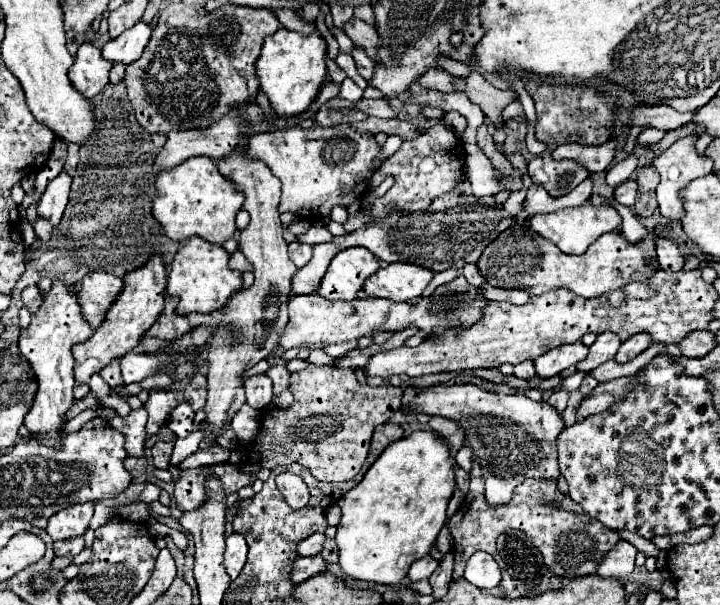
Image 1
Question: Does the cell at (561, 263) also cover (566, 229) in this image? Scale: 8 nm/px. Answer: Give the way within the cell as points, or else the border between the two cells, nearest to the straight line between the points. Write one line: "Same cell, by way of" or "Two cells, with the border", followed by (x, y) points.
Two cells, with the border (529, 226), (540, 236), (554, 242), (562, 252), (577, 255), (586, 252), (600, 236), (608, 232), (621, 231)

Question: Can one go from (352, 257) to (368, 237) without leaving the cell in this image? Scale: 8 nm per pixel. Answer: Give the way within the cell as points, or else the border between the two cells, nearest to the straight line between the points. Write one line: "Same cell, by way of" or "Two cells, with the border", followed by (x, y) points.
Two cells, with the border (314, 294), (332, 258), (343, 249), (361, 246), (370, 250), (379, 260)

